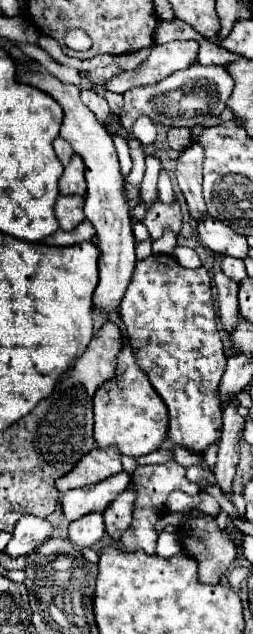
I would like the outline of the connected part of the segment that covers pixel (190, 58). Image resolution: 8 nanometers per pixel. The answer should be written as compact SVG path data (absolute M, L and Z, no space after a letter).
M170 41L164 45L156 45L150 57L144 63L140 63L138 69L106 79L104 87L106 91L122 95L136 85L154 85L180 69L188 69L196 59L198 59L196 41Z

